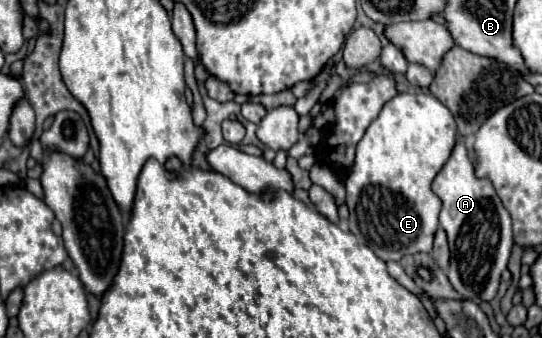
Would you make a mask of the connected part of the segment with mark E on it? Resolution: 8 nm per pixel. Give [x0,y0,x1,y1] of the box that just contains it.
[346,94,456,262]

